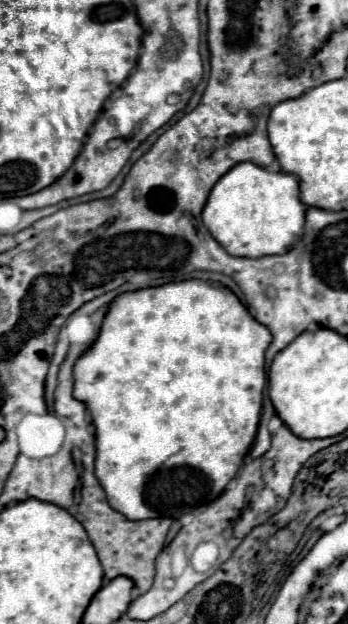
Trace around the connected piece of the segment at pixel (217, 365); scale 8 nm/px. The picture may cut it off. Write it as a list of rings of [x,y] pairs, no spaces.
[[[197,279],[167,283],[161,287],[123,293],[113,301],[109,313],[103,319],[103,327],[97,341],[75,363],[75,397],[87,403],[87,409],[91,413],[97,439],[95,475],[107,493],[109,505],[115,511],[123,513],[125,517],[131,517],[133,521],[151,517],[177,519],[189,513],[191,509],[211,503],[215,497],[221,495],[221,491],[227,487],[227,483],[235,477],[237,469],[241,467],[243,457],[249,453],[249,447],[257,433],[259,415],[263,407],[263,387],[265,387],[265,351],[269,343],[271,343],[271,331],[249,315],[249,311],[241,305],[241,301],[231,289],[219,283],[205,283]]]

